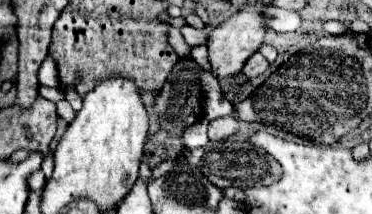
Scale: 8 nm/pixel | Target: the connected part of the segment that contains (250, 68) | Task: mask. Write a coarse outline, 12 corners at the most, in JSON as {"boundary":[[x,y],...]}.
{"boundary":[[255,54],[245,62],[247,78],[263,74],[269,62],[263,54]]}

